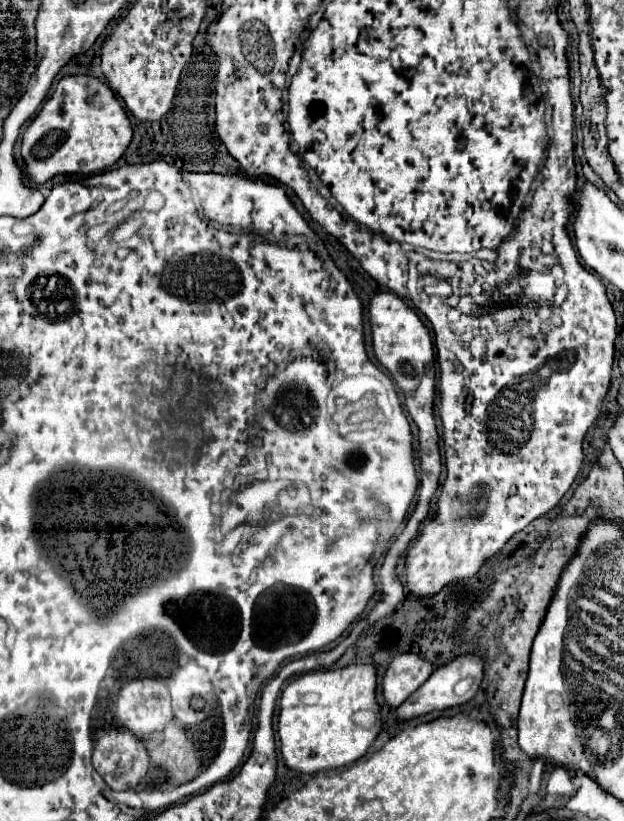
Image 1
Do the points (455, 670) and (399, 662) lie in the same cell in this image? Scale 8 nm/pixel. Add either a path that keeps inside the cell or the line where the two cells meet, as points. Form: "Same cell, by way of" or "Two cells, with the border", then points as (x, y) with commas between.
Two cells, with the border (396, 709), (403, 705), (404, 701), (407, 701), (408, 697), (411, 697), (412, 693), (415, 693), (428, 680), (428, 677), (432, 676), (435, 668)

